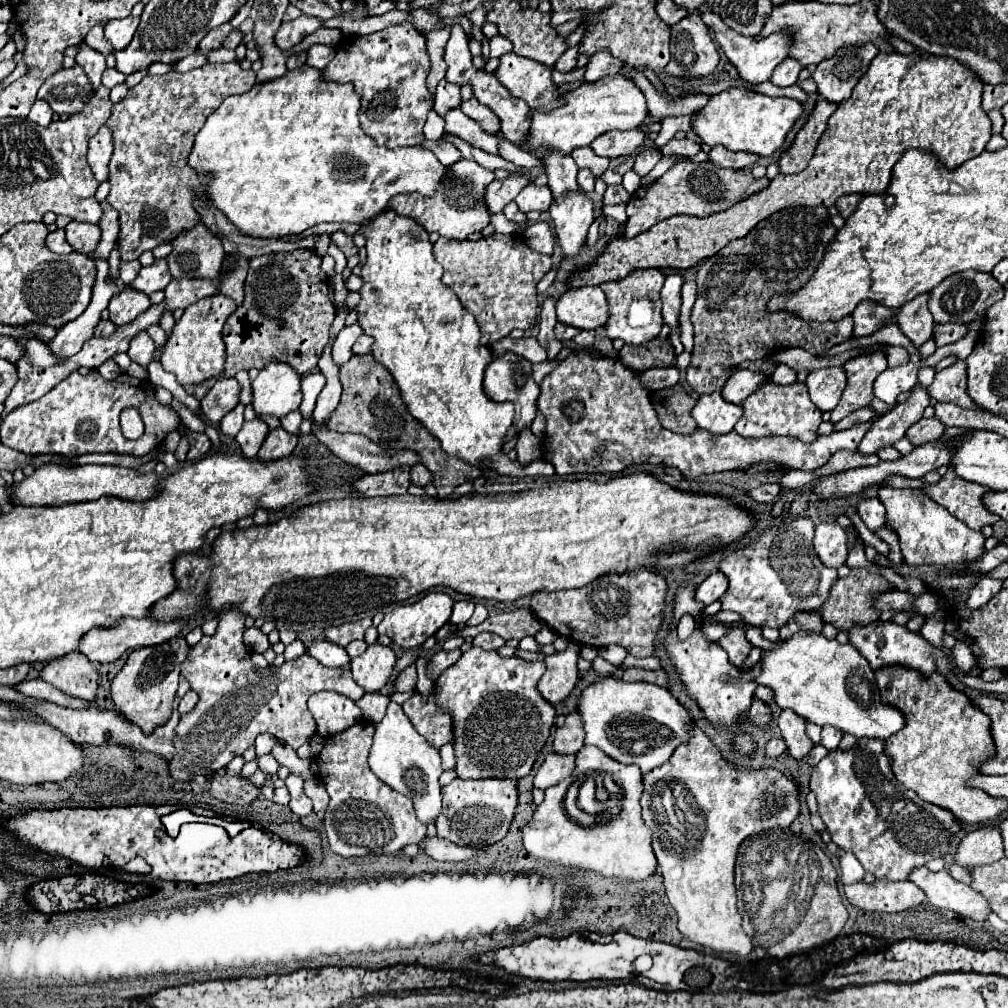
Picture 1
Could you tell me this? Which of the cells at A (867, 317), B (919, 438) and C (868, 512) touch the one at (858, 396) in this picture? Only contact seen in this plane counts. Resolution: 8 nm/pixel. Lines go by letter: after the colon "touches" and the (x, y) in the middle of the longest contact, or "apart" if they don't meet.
A: apart
B: apart
C: apart

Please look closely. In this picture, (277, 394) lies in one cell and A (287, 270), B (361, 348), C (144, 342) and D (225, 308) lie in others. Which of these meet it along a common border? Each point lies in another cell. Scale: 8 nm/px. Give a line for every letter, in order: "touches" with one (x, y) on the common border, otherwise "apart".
A: touches (283, 362)
B: apart
C: apart
D: apart

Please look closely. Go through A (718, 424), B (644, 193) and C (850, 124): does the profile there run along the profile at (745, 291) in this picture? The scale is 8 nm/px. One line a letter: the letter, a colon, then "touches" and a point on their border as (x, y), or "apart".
A: touches (711, 392)
B: apart
C: touches (762, 220)

